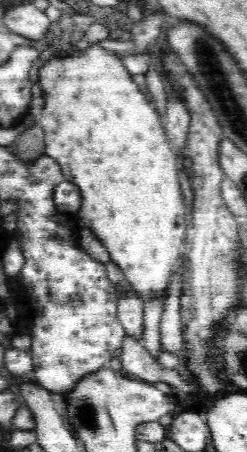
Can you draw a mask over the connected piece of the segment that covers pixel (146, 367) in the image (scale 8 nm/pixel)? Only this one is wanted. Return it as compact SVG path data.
M125 336L117 356L126 374L130 373L130 375L138 377L139 380L154 385L156 383L166 383L191 395L196 391L192 384L188 384L188 382L181 379L176 370L166 369L162 364L158 363L156 358L147 352L140 339Z

